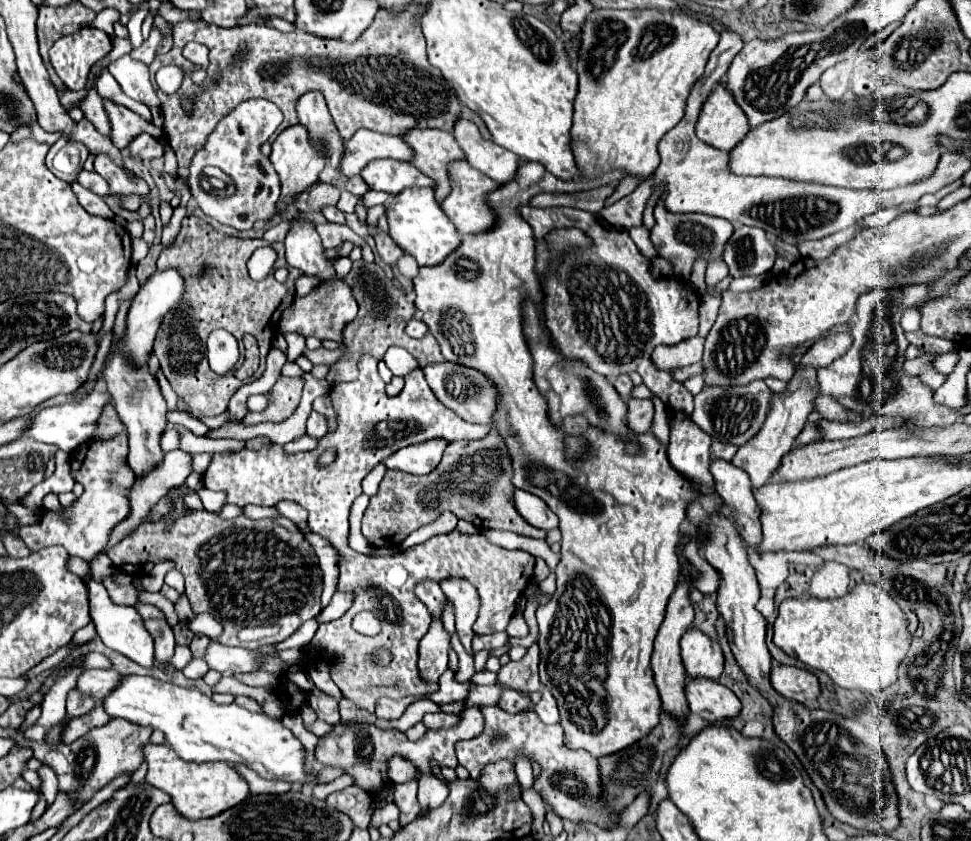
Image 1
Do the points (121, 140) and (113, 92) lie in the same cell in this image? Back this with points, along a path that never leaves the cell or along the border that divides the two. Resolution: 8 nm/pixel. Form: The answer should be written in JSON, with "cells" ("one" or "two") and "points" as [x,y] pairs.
{"cells":"two","points":[[103,99],[109,99],[119,106],[125,106],[125,108],[132,110],[135,114],[139,114],[140,117],[151,121]]}

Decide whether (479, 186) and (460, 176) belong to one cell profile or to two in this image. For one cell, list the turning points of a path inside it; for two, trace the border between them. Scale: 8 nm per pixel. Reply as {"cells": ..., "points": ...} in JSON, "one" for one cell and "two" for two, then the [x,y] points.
{"cells":"one","points":[[469,183]]}

